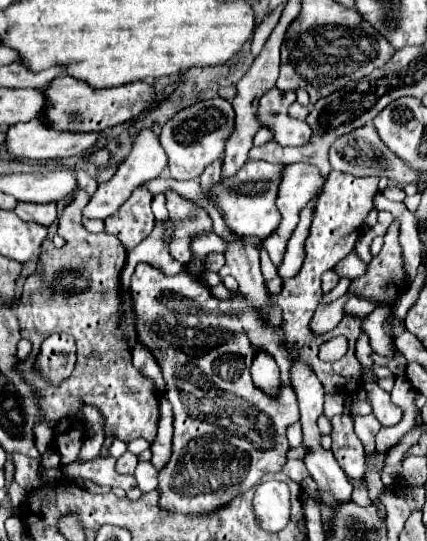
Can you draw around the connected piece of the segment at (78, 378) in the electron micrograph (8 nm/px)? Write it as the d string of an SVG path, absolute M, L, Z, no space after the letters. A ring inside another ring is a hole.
M76 189L72 201L58 217L58 235L66 239L66 245L40 255L36 265L36 273L40 275L40 279L32 275L26 277L20 305L16 309L20 335L32 343L30 357L26 361L18 361L16 369L24 377L24 381L34 387L34 395L40 403L42 421L38 421L38 425L34 427L34 441L40 453L46 453L50 449L52 421L60 421L60 417L68 413L84 421L84 415L80 411L82 403L94 405L102 411L102 415L106 417L106 435L114 435L116 439L122 439L126 443L136 437L144 437L150 443L156 439L158 397L152 383L134 369L132 355L118 333L118 279L126 263L126 249L122 247L118 237L106 233L92 235L82 227L82 210L89 201L90 195L84 189ZM52 333L72 335L78 349L75 371L58 387L48 385L44 379L32 373L40 343Z

